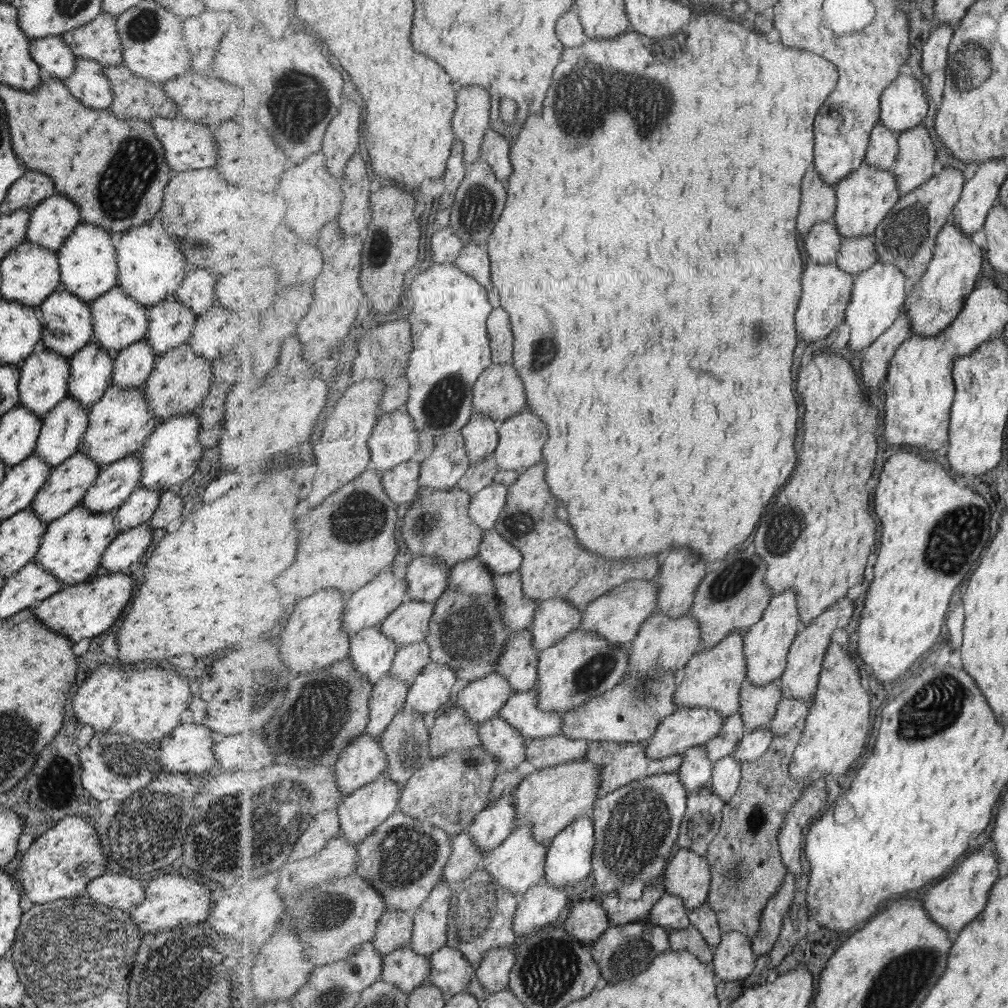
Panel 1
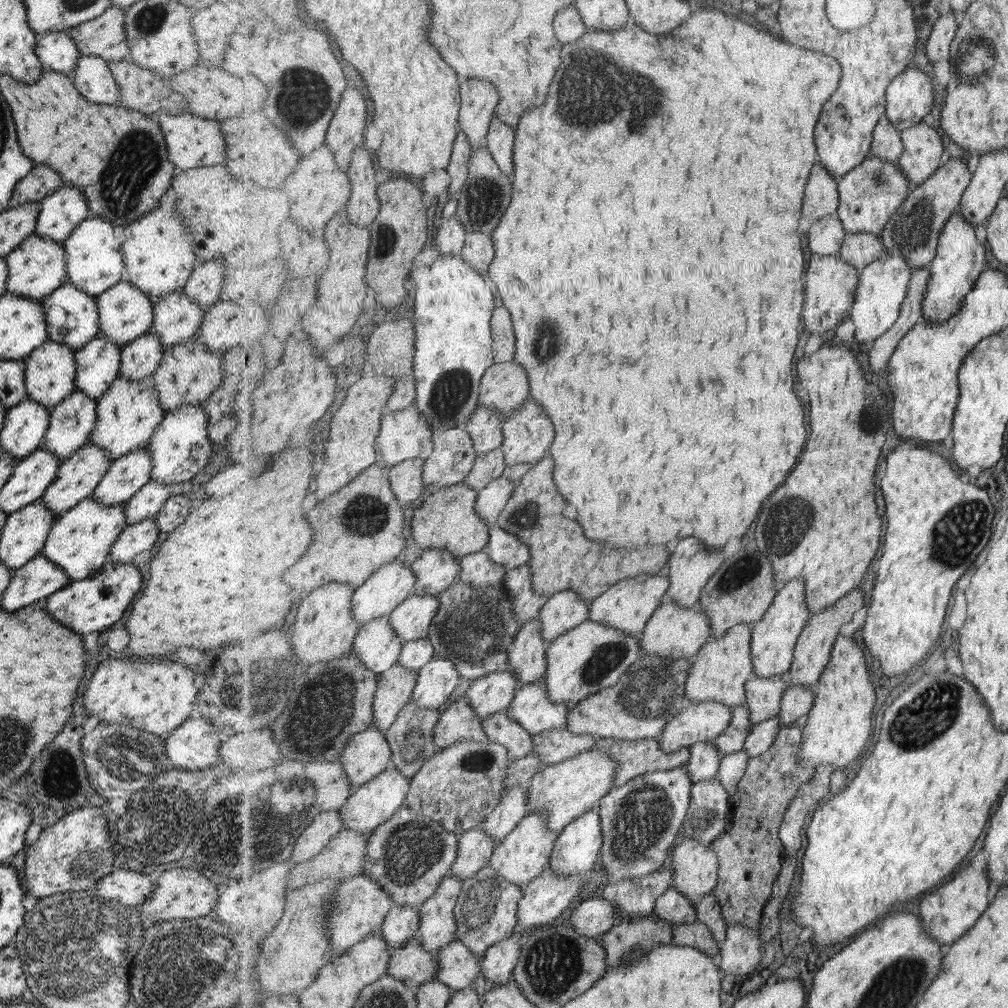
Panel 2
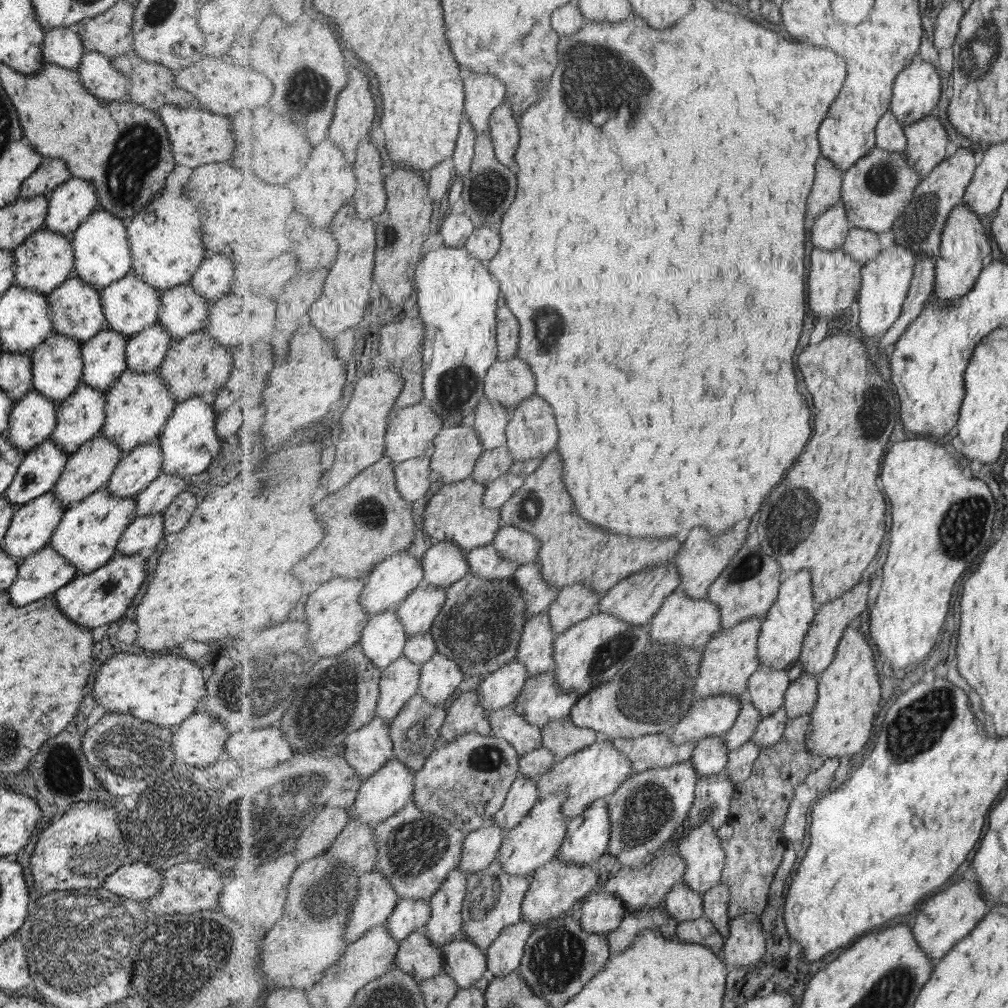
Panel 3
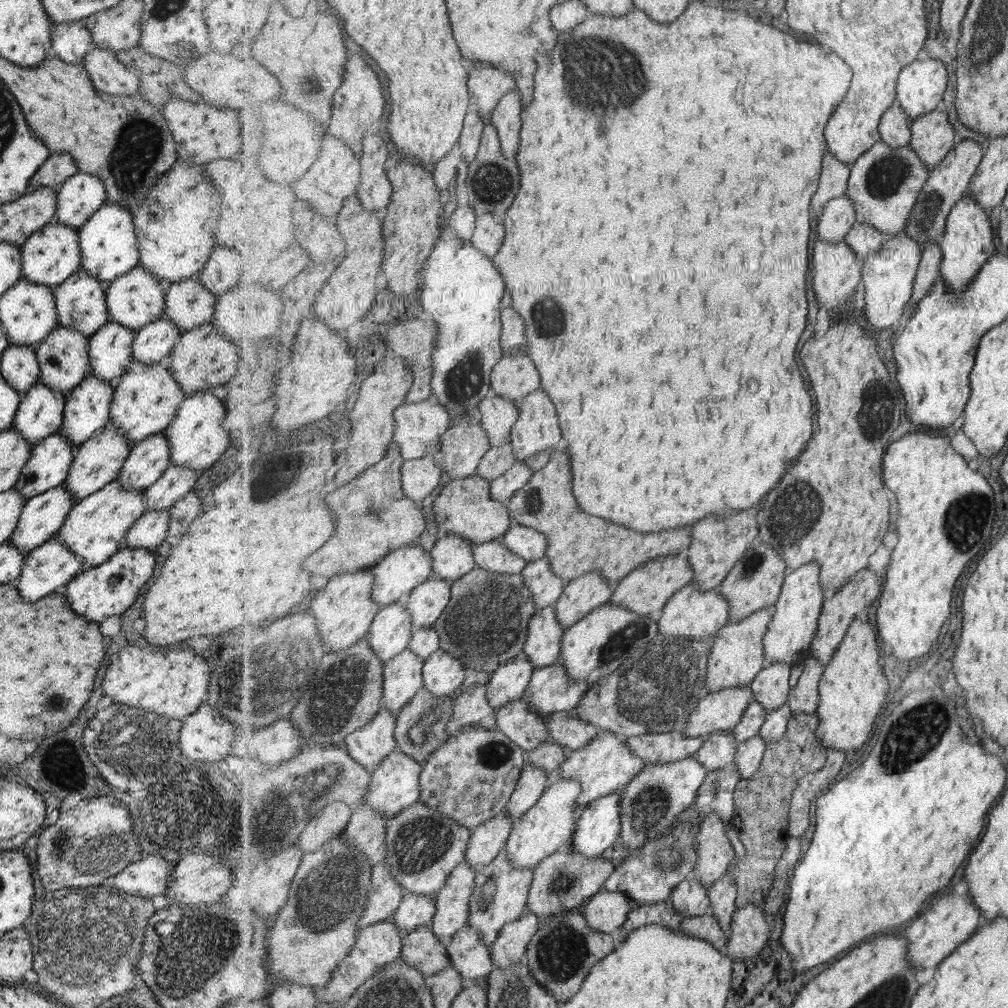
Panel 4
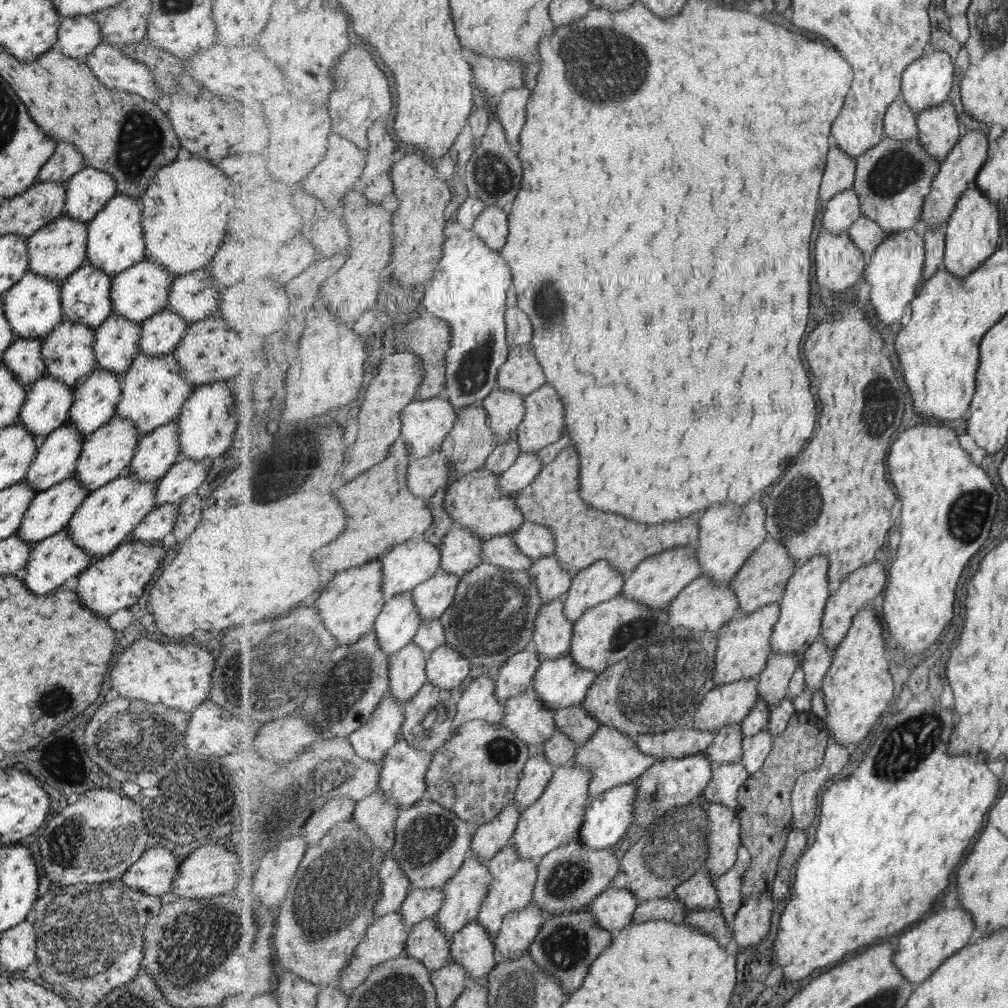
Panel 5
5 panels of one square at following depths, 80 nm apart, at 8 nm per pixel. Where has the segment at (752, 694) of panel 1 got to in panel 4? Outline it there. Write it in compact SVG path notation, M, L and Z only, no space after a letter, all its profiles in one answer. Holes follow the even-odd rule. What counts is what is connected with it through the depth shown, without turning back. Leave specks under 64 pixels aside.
M769 662L751 683L754 700L761 702L769 712L782 707L789 700L792 691L789 686L791 666L792 663Z

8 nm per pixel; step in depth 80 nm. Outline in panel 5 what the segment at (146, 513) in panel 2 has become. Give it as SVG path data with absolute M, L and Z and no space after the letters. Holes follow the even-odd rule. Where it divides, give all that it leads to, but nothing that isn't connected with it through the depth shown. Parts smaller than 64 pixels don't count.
M178 458L157 480L154 506L181 501L194 493L207 476L209 466L207 462Z

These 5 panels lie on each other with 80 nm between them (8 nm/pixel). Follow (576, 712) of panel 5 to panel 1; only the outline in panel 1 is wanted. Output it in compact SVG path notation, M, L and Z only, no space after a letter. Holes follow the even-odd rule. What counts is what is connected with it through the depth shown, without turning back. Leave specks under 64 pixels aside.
M563 733L528 742L527 760L537 770L554 767L567 762L575 762L585 757L589 750L587 740L573 740Z

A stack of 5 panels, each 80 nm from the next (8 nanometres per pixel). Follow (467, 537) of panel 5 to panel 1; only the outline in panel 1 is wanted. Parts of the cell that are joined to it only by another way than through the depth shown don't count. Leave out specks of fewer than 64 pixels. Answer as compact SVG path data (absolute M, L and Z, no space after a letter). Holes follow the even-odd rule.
M413 557L403 571L409 585L408 600L435 602L450 587L452 567L435 557Z

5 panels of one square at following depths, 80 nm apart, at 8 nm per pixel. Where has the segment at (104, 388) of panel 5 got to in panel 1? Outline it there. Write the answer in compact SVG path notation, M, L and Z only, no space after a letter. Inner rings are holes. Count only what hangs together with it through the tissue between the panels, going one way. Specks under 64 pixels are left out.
M66 396L48 413L43 414L41 420L41 428L37 435L33 454L39 455L50 468L53 468L78 450L79 441L88 425L88 407L82 407L80 402Z

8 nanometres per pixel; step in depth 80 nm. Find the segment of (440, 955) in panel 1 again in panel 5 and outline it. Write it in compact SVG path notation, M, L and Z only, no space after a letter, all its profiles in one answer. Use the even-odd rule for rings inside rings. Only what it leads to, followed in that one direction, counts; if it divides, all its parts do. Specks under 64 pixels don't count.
M473 920L457 932L451 941L451 961L467 969L470 979L489 975L500 961L489 929Z

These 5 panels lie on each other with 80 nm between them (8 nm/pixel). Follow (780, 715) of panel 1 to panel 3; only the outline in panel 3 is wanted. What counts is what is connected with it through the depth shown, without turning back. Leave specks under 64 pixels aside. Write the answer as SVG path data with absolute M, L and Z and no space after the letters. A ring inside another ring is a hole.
M801 674L787 690L784 707L791 719L811 714L818 703L818 681L815 675Z

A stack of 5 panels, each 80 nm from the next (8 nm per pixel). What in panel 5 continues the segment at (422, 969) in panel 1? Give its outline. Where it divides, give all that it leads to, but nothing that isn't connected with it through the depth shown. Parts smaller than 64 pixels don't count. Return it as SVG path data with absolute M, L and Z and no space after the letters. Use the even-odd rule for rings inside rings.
M436 918L416 924L410 931L406 954L422 960L434 972L451 961L451 941Z

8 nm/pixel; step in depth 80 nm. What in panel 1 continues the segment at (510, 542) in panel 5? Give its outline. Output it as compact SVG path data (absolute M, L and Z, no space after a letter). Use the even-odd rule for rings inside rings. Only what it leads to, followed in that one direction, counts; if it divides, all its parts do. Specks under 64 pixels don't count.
M477 555L452 567L449 584L466 595L486 595L496 589L495 581L496 576Z

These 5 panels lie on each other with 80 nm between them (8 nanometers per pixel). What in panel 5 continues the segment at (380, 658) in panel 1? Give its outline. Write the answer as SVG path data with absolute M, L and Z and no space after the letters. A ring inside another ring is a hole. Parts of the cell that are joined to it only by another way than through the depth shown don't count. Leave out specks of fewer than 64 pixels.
M401 593L389 599L375 625L383 650L389 656L399 653L414 640L422 619L413 593Z

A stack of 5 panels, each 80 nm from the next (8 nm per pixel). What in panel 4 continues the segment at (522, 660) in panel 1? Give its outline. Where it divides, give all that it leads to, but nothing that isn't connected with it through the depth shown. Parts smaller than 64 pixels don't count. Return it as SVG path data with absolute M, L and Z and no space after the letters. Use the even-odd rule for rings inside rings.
M555 606L539 609L537 611L532 618L532 622L530 622L528 639L524 648L524 653L529 655L535 670L554 665L561 660L562 640L564 640L566 631L566 626L562 625L557 618Z

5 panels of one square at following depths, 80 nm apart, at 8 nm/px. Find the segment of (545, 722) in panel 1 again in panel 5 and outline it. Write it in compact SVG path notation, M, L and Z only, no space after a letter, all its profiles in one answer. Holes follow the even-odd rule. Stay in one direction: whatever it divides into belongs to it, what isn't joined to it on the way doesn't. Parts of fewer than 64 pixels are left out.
M567 652L555 660L542 662L540 669L537 671L536 680L532 688L537 689L538 697L544 703L546 702L550 709L557 711L565 707L582 704L588 697L588 692L597 677L594 670L582 669L574 661L571 654Z

